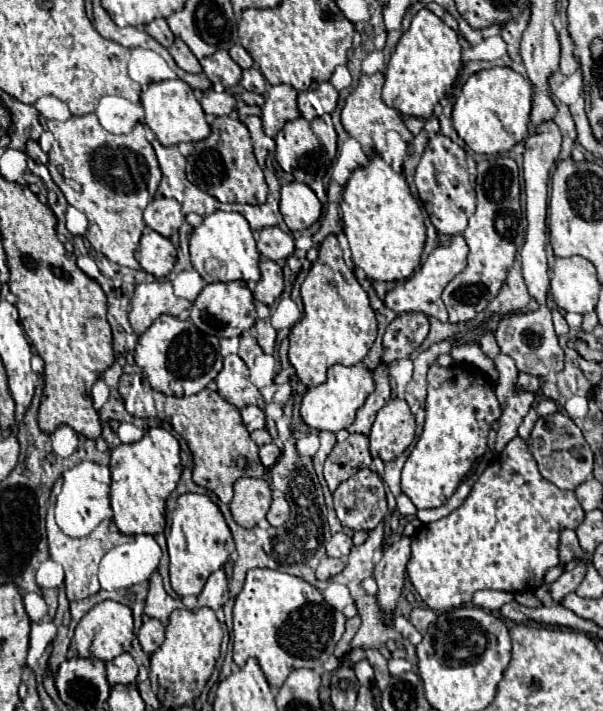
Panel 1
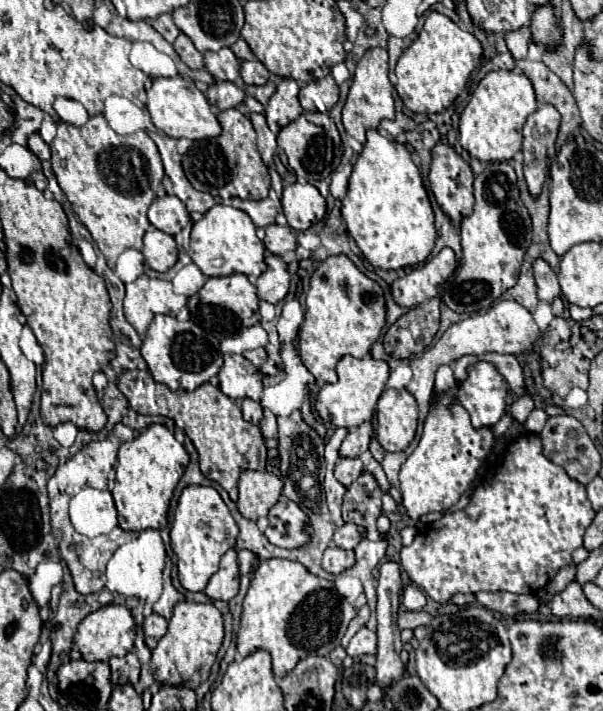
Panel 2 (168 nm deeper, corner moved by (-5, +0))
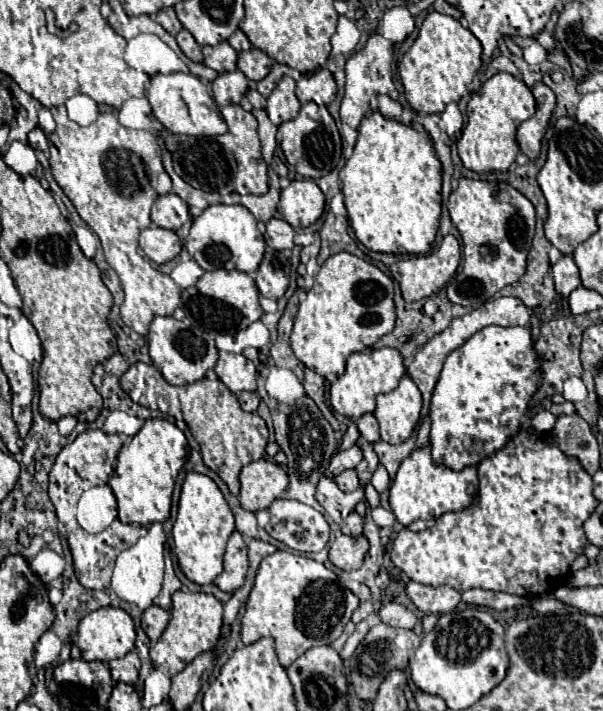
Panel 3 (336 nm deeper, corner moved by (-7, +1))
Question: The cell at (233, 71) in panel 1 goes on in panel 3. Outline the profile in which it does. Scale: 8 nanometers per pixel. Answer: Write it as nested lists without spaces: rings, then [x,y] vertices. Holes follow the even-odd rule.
[[[220,42],[216,46],[204,46],[202,48],[204,54],[204,64],[212,70],[220,72],[228,72],[236,68],[236,50],[228,44],[228,42]]]

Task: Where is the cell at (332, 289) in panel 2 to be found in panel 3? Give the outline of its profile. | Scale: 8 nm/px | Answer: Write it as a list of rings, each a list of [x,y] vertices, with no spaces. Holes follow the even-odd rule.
[[[338,252],[330,256],[298,306],[290,346],[294,356],[320,376],[344,374],[346,358],[352,352],[370,348],[378,338],[388,334],[396,322],[394,282],[374,264],[350,254]]]

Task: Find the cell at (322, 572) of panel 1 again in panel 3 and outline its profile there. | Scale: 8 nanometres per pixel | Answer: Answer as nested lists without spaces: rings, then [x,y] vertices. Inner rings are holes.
[[[338,534],[330,546],[330,562],[340,570],[356,570],[362,566],[368,552],[368,540],[360,536]]]

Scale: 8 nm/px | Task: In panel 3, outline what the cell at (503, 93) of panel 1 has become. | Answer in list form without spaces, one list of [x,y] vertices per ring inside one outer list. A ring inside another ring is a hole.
[[[504,72],[486,80],[484,86],[468,102],[466,110],[468,122],[458,140],[458,154],[464,166],[478,174],[506,172],[520,152],[516,142],[516,130],[520,122],[528,120],[534,114],[534,110],[536,110],[534,96],[522,80]]]

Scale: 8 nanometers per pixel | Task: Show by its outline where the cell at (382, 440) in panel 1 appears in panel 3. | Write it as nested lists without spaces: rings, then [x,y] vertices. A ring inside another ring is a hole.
[[[402,376],[400,384],[386,394],[378,394],[374,416],[380,424],[380,438],[400,444],[410,438],[420,420],[422,396],[410,376]]]

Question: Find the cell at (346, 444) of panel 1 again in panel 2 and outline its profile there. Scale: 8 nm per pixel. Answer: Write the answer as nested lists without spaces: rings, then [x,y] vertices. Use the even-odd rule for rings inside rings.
[[[342,457],[336,463],[334,475],[336,475],[336,479],[340,483],[352,483],[362,471],[364,471],[364,465],[362,465],[362,461],[358,457]]]

